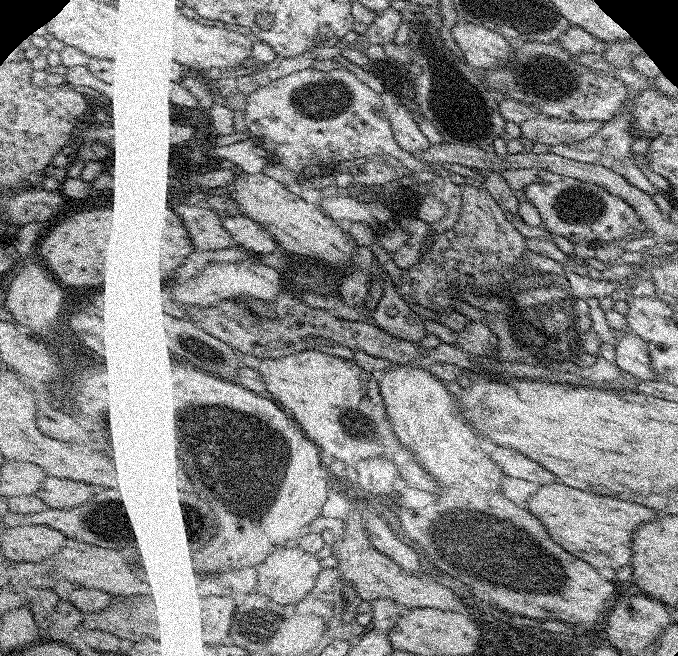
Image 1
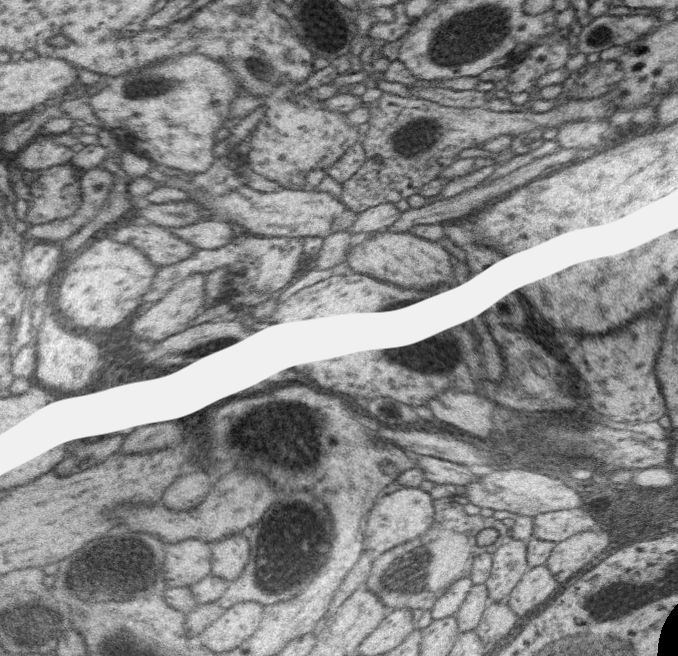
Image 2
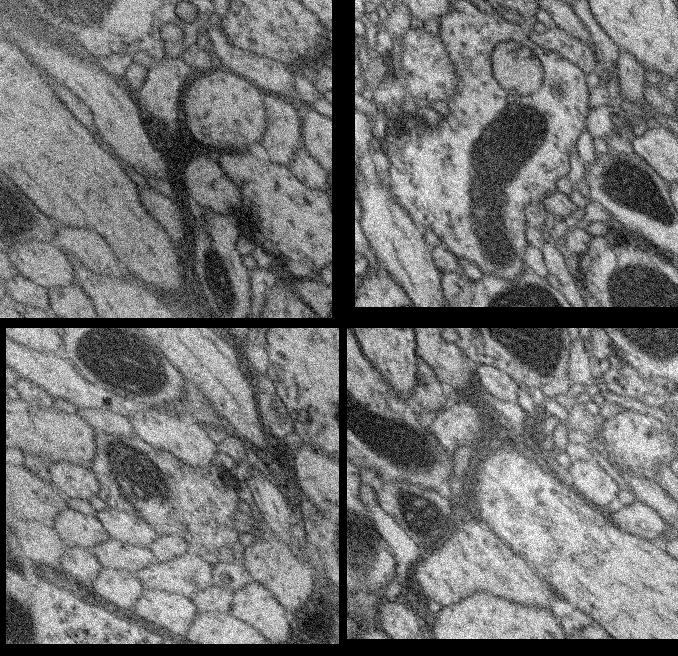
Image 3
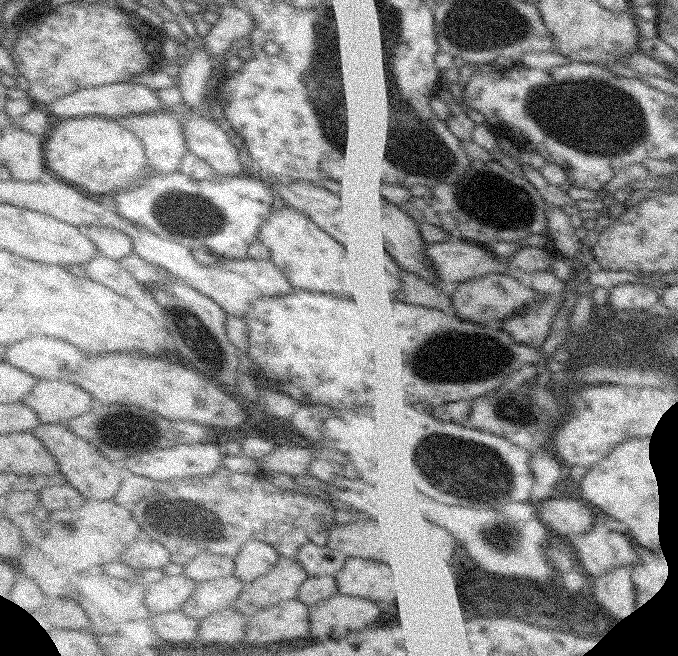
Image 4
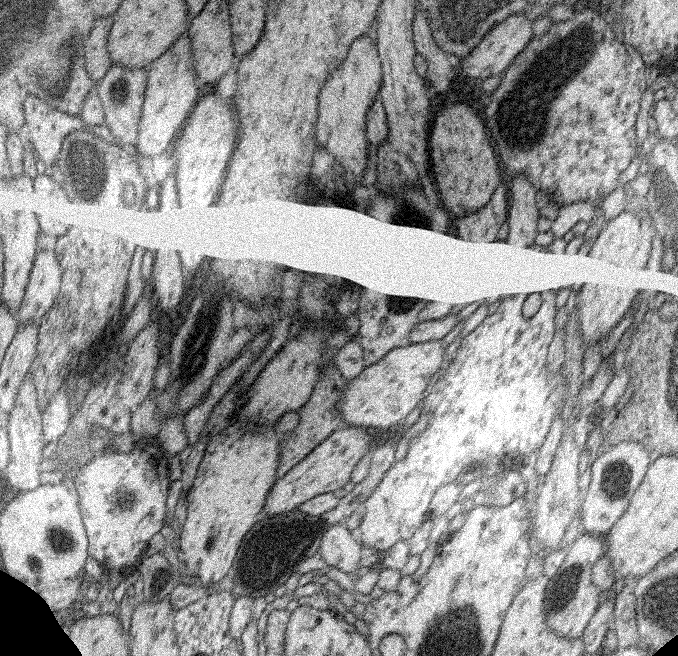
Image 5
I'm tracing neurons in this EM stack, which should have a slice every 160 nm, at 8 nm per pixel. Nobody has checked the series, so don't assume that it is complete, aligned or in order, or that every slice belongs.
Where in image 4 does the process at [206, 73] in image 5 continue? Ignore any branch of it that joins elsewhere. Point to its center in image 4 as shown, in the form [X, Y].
[54, 402]

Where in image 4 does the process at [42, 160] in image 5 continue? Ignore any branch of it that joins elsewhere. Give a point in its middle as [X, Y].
[143, 552]

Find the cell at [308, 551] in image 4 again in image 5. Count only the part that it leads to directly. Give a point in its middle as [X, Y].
[19, 357]

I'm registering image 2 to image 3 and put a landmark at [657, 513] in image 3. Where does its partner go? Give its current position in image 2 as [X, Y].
[668, 96]

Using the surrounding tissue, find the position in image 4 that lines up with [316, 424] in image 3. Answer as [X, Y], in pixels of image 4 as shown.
[311, 381]

